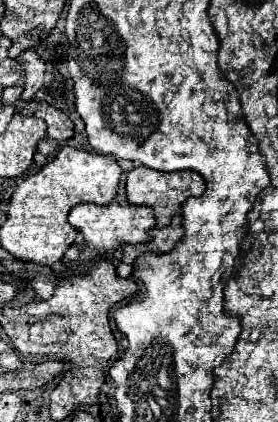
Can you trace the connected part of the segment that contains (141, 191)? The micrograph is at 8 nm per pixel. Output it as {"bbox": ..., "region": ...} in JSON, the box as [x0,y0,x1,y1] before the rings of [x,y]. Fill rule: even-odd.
{"bbox":[125,167,205,229],"region":[[[137,167],[129,171],[127,175],[125,191],[128,201],[135,205],[147,205],[152,207],[156,219],[156,227],[163,229],[171,223],[171,217],[181,211],[181,205],[189,197],[199,197],[205,191],[205,181],[195,171],[183,171],[183,173],[159,173],[155,169]]]}

